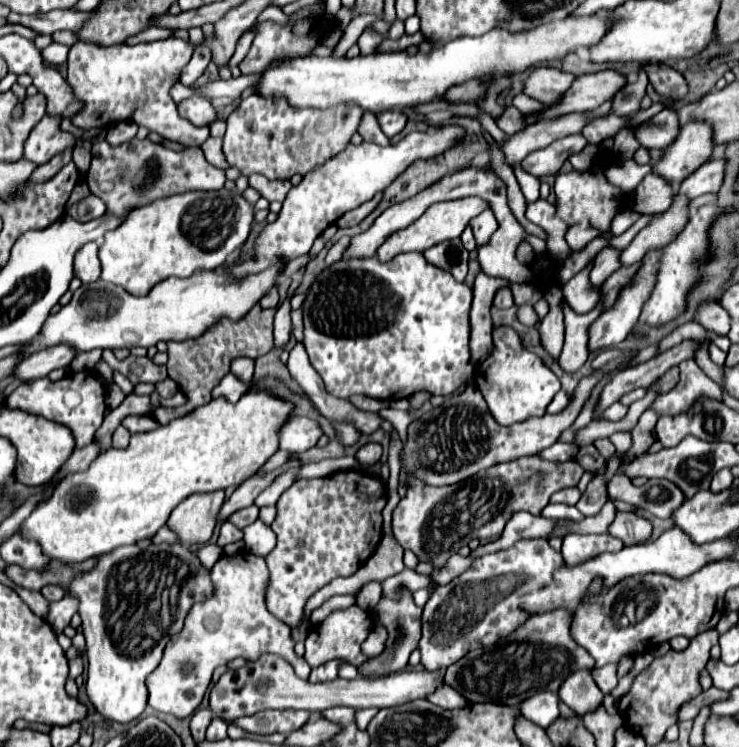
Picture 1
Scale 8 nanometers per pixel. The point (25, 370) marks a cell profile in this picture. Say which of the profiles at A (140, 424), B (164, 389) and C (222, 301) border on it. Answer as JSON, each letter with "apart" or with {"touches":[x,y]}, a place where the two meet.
{"A":"apart","B":"apart","C":{"touches":[54,344]}}

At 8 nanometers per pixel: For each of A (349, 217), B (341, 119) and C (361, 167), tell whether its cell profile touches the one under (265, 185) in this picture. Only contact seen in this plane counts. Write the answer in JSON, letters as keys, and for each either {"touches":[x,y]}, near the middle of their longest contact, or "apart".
{"A":"apart","B":{"touches":[269,178]},"C":{"touches":[287,194]}}

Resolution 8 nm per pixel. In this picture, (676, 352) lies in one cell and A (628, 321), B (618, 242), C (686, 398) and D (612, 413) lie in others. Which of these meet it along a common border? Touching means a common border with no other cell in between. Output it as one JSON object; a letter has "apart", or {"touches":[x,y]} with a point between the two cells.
{"A":"apart","B":"apart","C":{"touches":[685,359]},"D":{"touches":[609,405]}}

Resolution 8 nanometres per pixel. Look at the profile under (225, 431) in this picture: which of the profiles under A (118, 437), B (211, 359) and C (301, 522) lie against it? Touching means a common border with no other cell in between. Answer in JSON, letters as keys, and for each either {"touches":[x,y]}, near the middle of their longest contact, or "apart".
{"A":{"touches":[124,446]},"B":{"touches":[185,414]},"C":"apart"}

